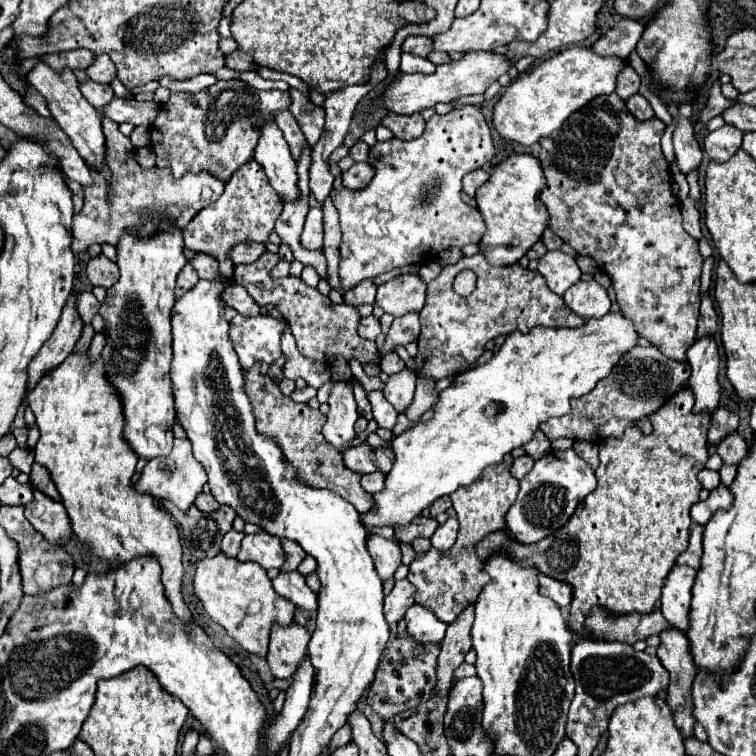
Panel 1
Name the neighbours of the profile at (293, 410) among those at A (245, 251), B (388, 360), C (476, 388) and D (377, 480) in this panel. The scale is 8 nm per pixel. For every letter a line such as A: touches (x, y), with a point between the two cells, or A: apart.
A: apart
B: apart
C: touches (370, 505)
D: touches (363, 488)

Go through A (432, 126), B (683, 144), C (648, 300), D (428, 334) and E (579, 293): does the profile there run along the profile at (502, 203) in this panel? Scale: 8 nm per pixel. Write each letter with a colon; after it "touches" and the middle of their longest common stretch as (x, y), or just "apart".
A: touches (483, 222)
B: apart
C: touches (543, 189)
D: touches (494, 264)
E: apart

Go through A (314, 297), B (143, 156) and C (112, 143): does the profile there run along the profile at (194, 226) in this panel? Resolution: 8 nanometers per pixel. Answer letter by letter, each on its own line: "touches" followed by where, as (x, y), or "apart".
A: touches (233, 271)
B: apart
C: touches (206, 206)

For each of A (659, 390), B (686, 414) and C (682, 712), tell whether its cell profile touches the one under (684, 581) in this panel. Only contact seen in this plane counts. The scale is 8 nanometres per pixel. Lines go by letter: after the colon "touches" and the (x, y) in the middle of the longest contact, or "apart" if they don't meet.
A: apart
B: touches (665, 581)
C: touches (679, 628)

